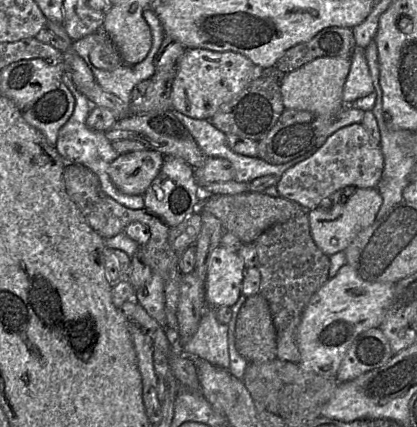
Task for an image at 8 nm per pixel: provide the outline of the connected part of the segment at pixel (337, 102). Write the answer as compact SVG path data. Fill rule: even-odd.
M319 57L293 70L280 82L285 109L296 109L321 116L337 116L344 106L342 91L351 66L351 58Z

